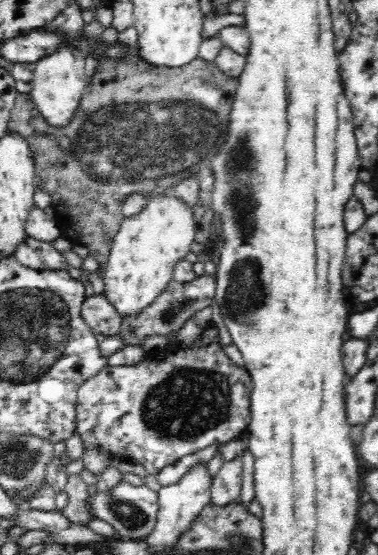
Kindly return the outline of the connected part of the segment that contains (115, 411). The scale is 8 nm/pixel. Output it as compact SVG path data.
M215 324L208 325L204 332L194 341L190 348L175 349L172 351L157 350L155 353L146 354L140 362L130 365L108 366L103 368L101 372L93 377L87 379L77 389L75 401L75 429L73 433L77 433L83 441L83 452L98 449L98 451L105 451L111 453L112 456L118 461L125 461L131 464L140 464L146 469L149 474L158 474L163 467L179 461L185 455L197 453L213 443L227 443L231 439L243 436L243 431L248 429L251 423L251 410L250 410L250 395L253 389L252 379L249 372L237 364L235 364L227 354L223 351L224 346L220 342L219 327Z

